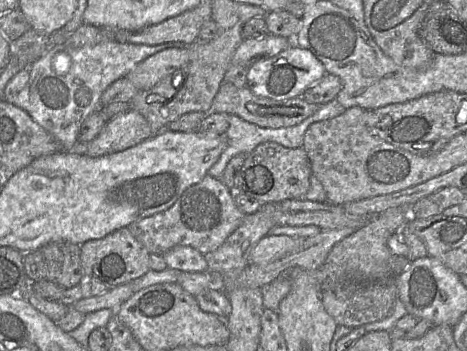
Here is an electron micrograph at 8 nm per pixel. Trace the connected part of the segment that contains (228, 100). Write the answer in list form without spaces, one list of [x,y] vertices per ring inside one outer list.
[[[223,81],[220,84],[219,90],[209,108],[210,114],[213,112],[221,112],[234,114],[240,118],[256,124],[264,128],[281,128],[294,126],[306,118],[310,117],[321,108],[323,104],[311,104],[300,97],[295,97],[287,100],[274,100],[256,96],[252,93],[248,86],[236,87],[235,85]]]

